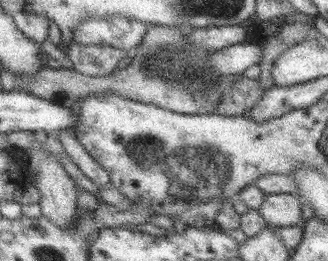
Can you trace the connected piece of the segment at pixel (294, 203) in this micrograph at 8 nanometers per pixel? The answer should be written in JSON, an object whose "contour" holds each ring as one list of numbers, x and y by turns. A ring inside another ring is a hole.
{"contour":[[291,194,264,195,261,206,257,211,267,225,287,227,298,225,300,219,301,200]]}

